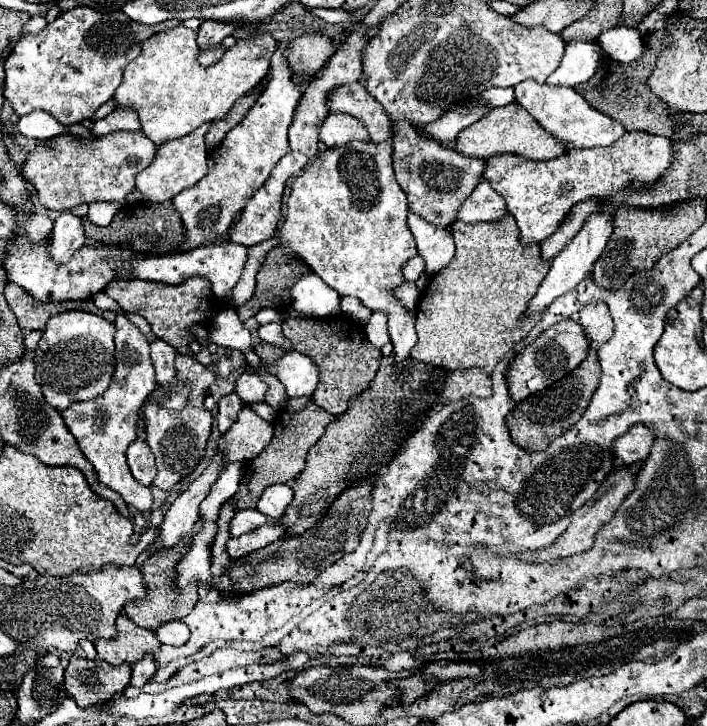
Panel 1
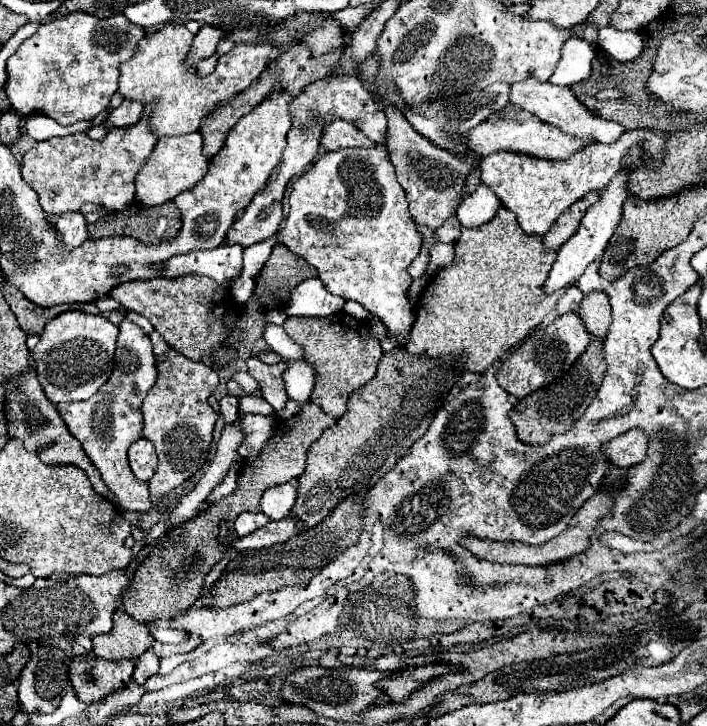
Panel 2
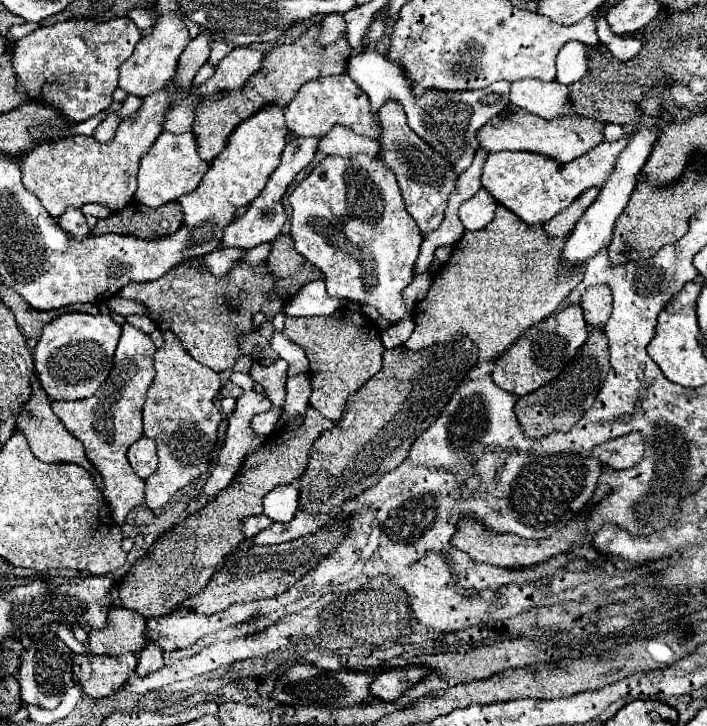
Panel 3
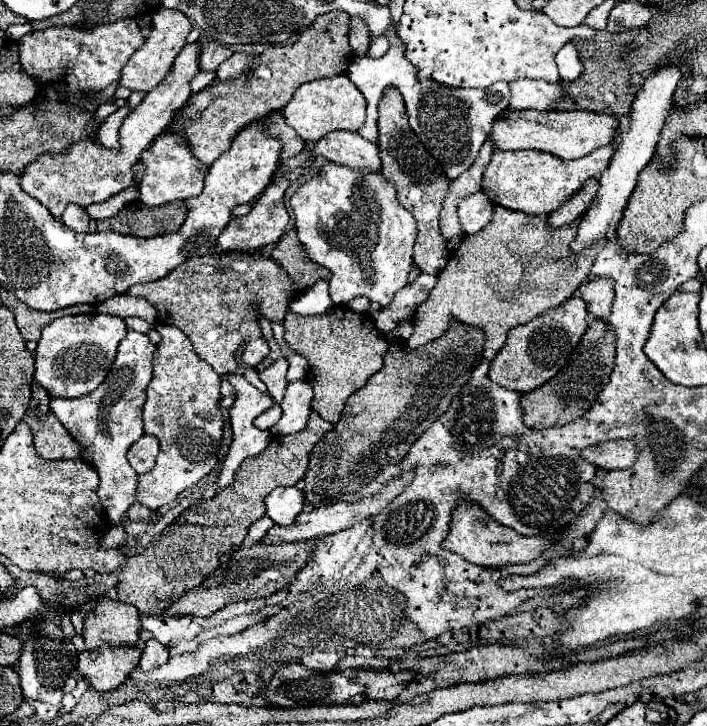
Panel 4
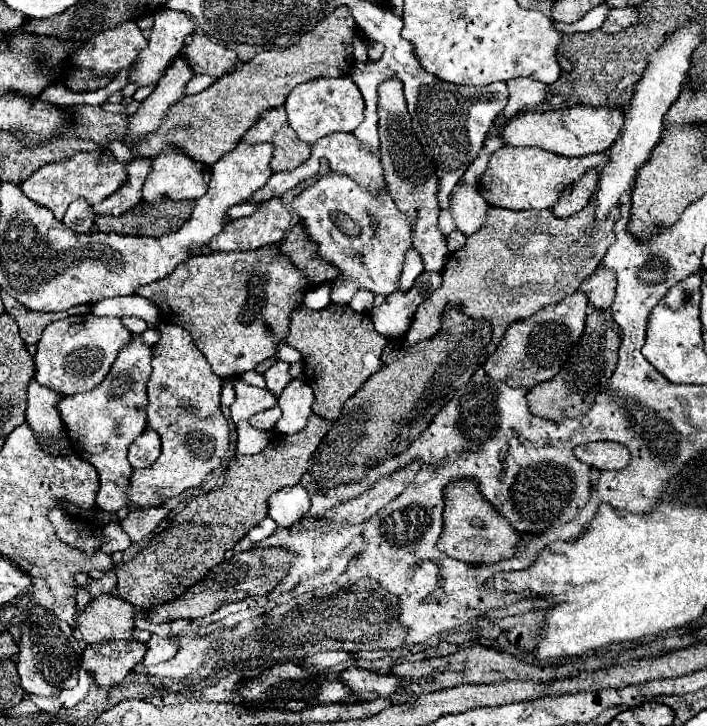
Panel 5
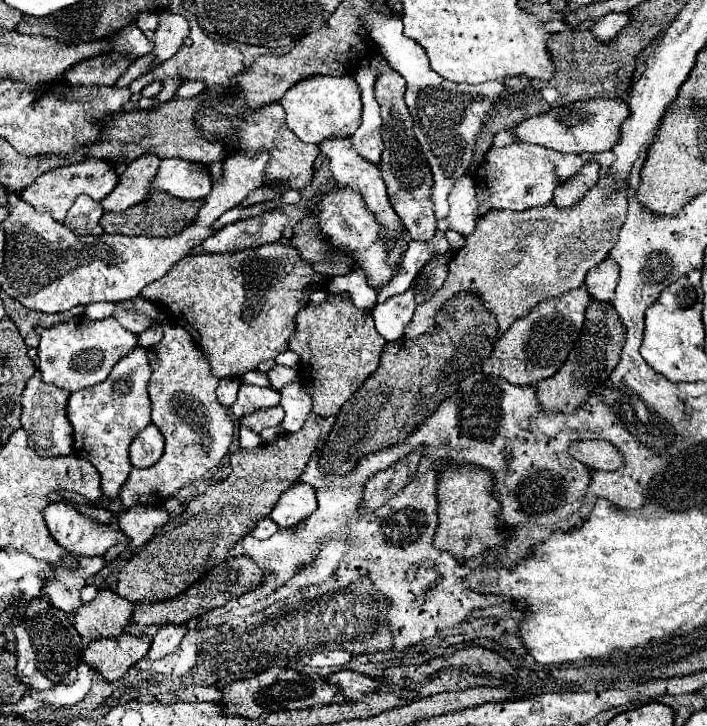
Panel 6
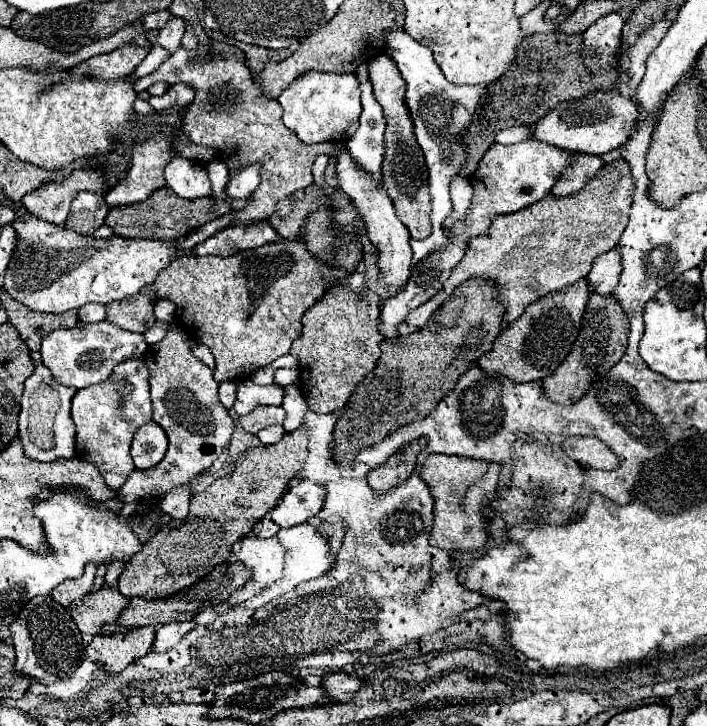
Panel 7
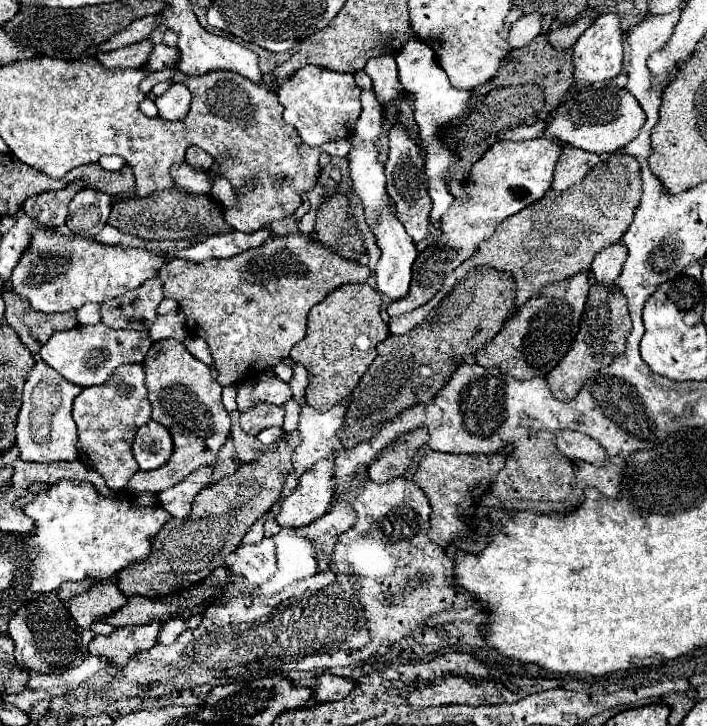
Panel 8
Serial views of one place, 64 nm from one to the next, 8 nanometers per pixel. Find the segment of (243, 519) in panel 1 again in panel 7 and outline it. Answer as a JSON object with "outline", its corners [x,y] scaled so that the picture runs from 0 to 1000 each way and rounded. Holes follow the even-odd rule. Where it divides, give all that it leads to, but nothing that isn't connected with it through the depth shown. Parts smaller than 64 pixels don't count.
{"outline":[[[373,711],[373,713],[368,716],[368,722],[365,722],[362,738],[365,738],[365,741],[382,741],[382,738],[388,738],[393,730],[396,730],[396,725],[390,725],[379,711]]]}

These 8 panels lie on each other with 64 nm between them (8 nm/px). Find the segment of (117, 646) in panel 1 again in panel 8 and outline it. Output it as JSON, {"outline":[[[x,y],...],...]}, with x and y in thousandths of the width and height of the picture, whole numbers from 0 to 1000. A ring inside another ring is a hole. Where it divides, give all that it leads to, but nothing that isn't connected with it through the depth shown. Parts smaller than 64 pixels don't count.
{"outline":[[[133,802],[122,818],[105,821],[93,829],[107,860],[119,868],[127,868],[130,860],[141,857],[144,851],[170,840],[181,824],[167,813],[158,802]]]}

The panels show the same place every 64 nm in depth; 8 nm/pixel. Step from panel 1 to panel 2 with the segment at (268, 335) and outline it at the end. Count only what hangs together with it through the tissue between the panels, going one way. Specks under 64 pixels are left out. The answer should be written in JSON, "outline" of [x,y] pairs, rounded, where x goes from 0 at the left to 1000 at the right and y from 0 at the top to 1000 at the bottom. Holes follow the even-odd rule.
{"outline":[[[376,446],[373,452],[373,468],[376,474],[399,488],[402,496],[416,496],[416,493],[427,493],[427,479],[421,474],[413,471],[410,463],[402,460],[402,452],[399,449],[390,449],[390,446]]]}

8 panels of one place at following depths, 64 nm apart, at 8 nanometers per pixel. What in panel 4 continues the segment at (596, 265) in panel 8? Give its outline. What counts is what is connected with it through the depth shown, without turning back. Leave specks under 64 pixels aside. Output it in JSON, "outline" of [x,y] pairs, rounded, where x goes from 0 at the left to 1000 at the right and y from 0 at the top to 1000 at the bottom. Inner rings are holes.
{"outline":[[[846,383],[840,388],[823,391],[818,399],[823,413],[829,416],[829,427],[840,438],[857,441],[863,435],[863,421],[868,413],[868,391],[863,388],[863,383]]]}

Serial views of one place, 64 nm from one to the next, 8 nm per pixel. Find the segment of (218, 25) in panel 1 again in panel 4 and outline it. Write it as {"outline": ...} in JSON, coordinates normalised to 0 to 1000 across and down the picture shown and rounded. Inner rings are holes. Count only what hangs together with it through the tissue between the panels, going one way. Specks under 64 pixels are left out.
{"outline":[[[274,58],[257,66],[235,113],[229,113],[223,124],[215,124],[212,129],[207,129],[198,146],[192,146],[175,163],[175,171],[170,174],[170,182],[167,182],[167,198],[170,198],[167,207],[147,204],[141,196],[130,190],[119,190],[96,201],[93,209],[88,212],[68,212],[68,209],[57,212],[48,223],[42,223],[34,231],[31,259],[42,270],[57,275],[71,289],[74,298],[85,300],[96,281],[124,284],[130,278],[150,278],[153,273],[170,267],[173,262],[192,256],[190,226],[198,220],[198,212],[207,204],[212,204],[218,190],[229,185],[232,176],[243,168],[252,149],[263,146],[266,135],[272,132],[269,110],[283,99],[280,80],[283,80],[283,58]]]}

